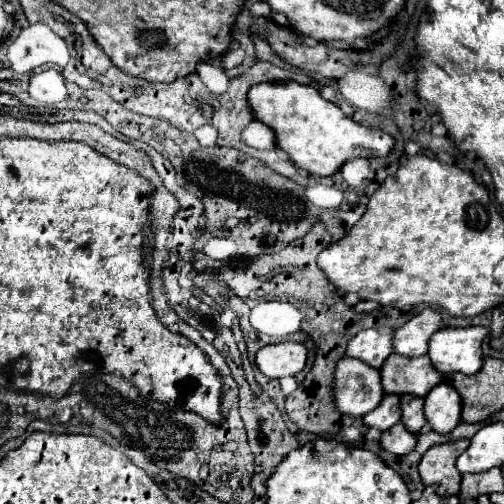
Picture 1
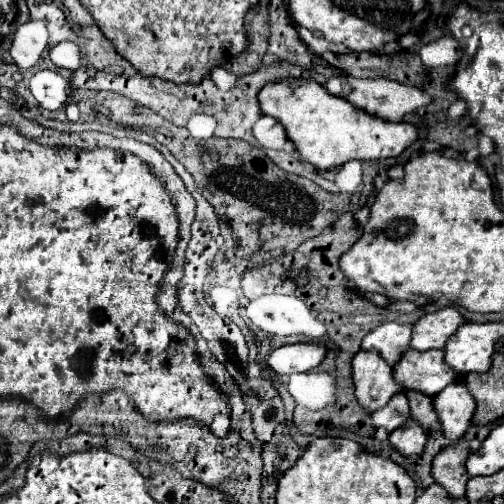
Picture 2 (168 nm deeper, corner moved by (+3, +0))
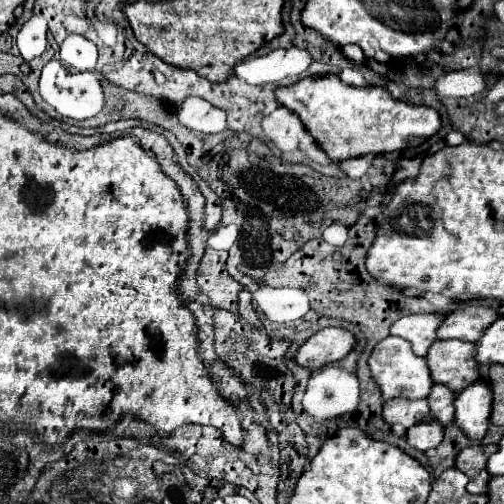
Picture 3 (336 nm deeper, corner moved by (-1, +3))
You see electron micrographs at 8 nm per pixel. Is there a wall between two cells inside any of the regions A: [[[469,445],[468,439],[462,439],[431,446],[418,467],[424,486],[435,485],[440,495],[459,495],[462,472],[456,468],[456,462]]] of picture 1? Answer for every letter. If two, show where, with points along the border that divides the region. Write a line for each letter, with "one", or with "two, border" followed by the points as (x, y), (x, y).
A: one

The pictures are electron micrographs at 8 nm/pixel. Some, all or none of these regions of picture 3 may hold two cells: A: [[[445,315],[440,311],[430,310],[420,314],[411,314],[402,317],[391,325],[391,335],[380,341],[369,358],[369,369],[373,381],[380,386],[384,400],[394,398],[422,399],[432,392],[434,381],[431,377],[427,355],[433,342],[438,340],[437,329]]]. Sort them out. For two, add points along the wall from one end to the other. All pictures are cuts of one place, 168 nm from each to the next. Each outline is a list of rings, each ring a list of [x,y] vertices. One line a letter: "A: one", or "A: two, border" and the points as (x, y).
A: two, border (391, 335), (399, 335), (405, 338), (411, 344), (413, 351), (417, 355), (424, 357)

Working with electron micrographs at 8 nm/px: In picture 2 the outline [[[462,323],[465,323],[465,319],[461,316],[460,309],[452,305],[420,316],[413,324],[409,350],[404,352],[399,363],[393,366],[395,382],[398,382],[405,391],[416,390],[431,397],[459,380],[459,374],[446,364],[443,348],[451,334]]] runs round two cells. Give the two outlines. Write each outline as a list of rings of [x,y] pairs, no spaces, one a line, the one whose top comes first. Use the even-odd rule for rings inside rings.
[[[452,305],[424,314],[413,324],[409,349],[443,349],[448,338],[462,323],[465,319],[460,309]]]
[[[443,349],[407,350],[393,366],[393,377],[405,391],[416,390],[430,397],[460,378],[446,364]]]

